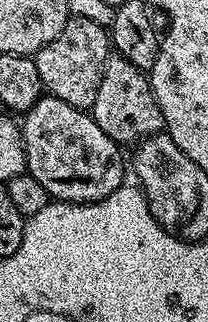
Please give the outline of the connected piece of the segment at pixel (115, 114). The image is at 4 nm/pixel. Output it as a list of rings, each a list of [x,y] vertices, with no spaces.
[[[117,52],[111,53],[106,59],[92,113],[96,124],[100,124],[106,135],[119,144],[125,142],[134,144],[139,140],[163,133],[166,124],[160,112],[160,104],[156,104],[156,96],[150,90],[147,71],[136,68]]]

